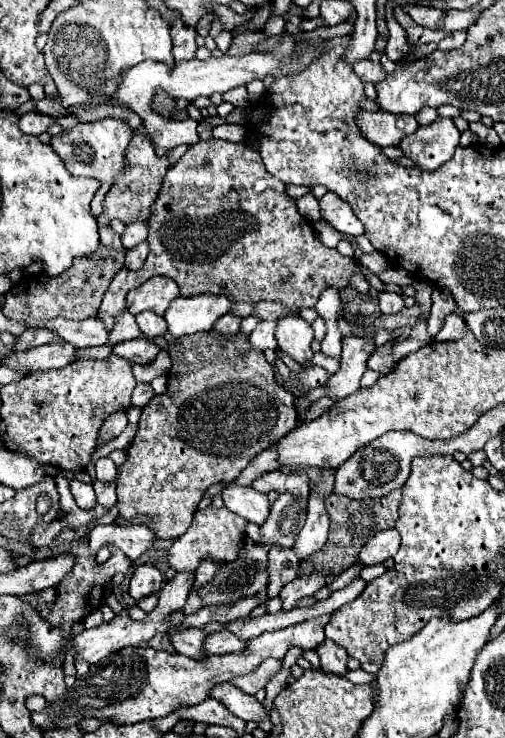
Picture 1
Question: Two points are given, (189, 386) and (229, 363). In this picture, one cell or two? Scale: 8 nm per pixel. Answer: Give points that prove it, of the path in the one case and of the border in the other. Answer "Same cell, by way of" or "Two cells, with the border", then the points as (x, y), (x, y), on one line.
Same cell, by way of (209, 382)

